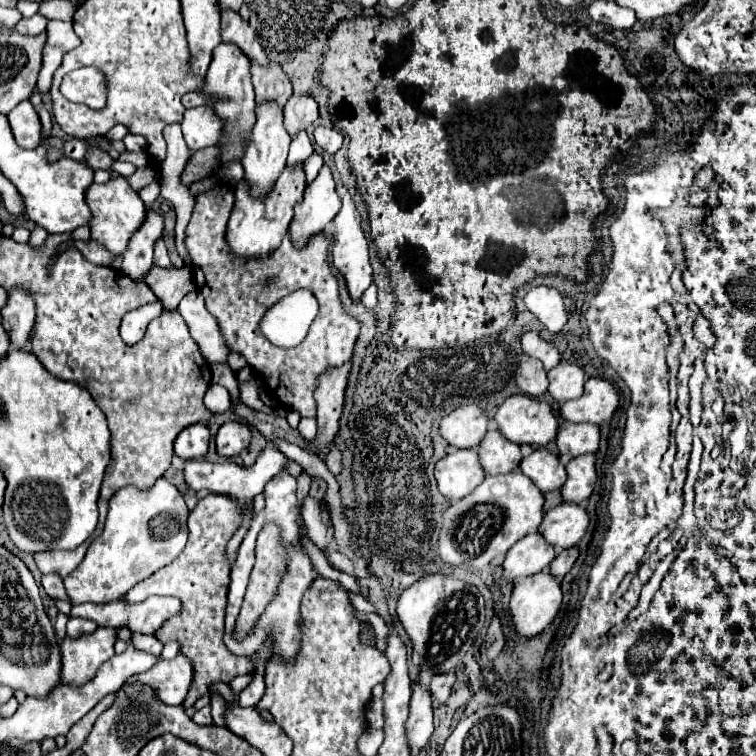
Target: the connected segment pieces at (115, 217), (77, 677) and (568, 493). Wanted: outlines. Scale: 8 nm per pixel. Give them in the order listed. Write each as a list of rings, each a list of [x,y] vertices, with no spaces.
[[[119,175],[119,177],[111,177],[107,183],[89,185],[89,189],[85,191],[85,201],[87,201],[89,209],[91,209],[91,221],[89,221],[91,239],[99,241],[101,245],[105,245],[115,255],[123,255],[131,233],[145,219],[145,205],[139,199],[137,191],[131,189],[127,179]]]
[[[97,627],[89,635],[71,639],[68,635],[61,643],[61,679],[73,685],[81,685],[97,673],[101,663],[113,657],[113,643],[117,639],[117,629]]]
[[[579,455],[573,457],[567,463],[567,481],[561,487],[563,499],[567,503],[585,503],[597,483],[597,471],[595,471],[595,455]]]

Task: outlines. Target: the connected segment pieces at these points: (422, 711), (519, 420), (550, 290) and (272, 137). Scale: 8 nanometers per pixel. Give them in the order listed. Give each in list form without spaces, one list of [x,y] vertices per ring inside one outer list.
[[[413,683],[413,697],[409,703],[411,715],[407,721],[407,737],[413,753],[427,745],[433,733],[433,707],[431,707],[429,691],[423,689],[419,683]]]
[[[525,393],[507,397],[505,403],[497,409],[495,421],[507,439],[533,447],[545,447],[551,443],[559,429],[553,407],[547,401],[533,399]]]
[[[537,285],[525,295],[527,309],[551,331],[559,333],[567,323],[567,311],[563,305],[563,297],[555,287]]]
[[[275,101],[257,103],[255,105],[255,119],[257,121],[251,129],[251,139],[245,145],[245,157],[241,159],[241,163],[245,167],[245,179],[251,185],[251,193],[257,197],[257,195],[267,195],[273,189],[275,179],[285,169],[291,137],[283,125],[283,109]]]

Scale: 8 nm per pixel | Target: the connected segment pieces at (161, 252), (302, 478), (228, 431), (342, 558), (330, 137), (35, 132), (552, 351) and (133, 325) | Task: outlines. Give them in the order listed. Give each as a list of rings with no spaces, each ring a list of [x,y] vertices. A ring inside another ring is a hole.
[[[163,241],[155,243],[153,261],[155,265],[159,267],[173,267],[173,263],[169,261],[169,255],[167,255],[167,247]]]
[[[302,472],[297,478],[297,500],[299,503],[299,509],[302,509],[303,503],[311,487],[311,477],[306,472]]]
[[[229,421],[223,423],[215,437],[217,453],[223,457],[235,457],[251,443],[251,431],[247,429],[245,421]]]
[[[334,551],[329,557],[327,558],[328,563],[336,568],[339,571],[345,572],[349,575],[355,575],[355,568],[352,566],[352,562],[347,560],[347,556],[339,553],[338,551]]]
[[[315,127],[315,143],[327,151],[327,153],[337,153],[341,149],[341,143],[343,143],[343,135],[333,131],[333,129],[327,129],[327,127]]]
[[[21,101],[9,115],[15,141],[23,149],[37,149],[41,145],[41,123],[35,107],[29,101]]]
[[[529,331],[529,333],[525,333],[523,339],[521,339],[521,343],[523,343],[523,351],[525,351],[527,355],[543,361],[543,365],[545,365],[547,371],[553,369],[553,367],[561,361],[559,349],[557,349],[553,343],[541,339],[539,331]]]
[[[157,301],[153,305],[145,305],[141,309],[129,311],[123,317],[123,323],[121,323],[121,337],[123,337],[123,341],[125,343],[137,343],[143,337],[149,321],[155,319],[161,313],[161,309],[163,309],[163,305],[161,305],[161,301]]]

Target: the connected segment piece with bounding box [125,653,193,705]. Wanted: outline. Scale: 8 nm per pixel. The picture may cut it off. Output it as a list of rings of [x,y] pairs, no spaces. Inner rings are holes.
[[[179,653],[171,661],[159,659],[159,663],[153,669],[145,673],[137,673],[125,683],[149,685],[165,705],[181,705],[189,691],[191,675],[193,675],[193,667],[189,659],[185,659]]]

